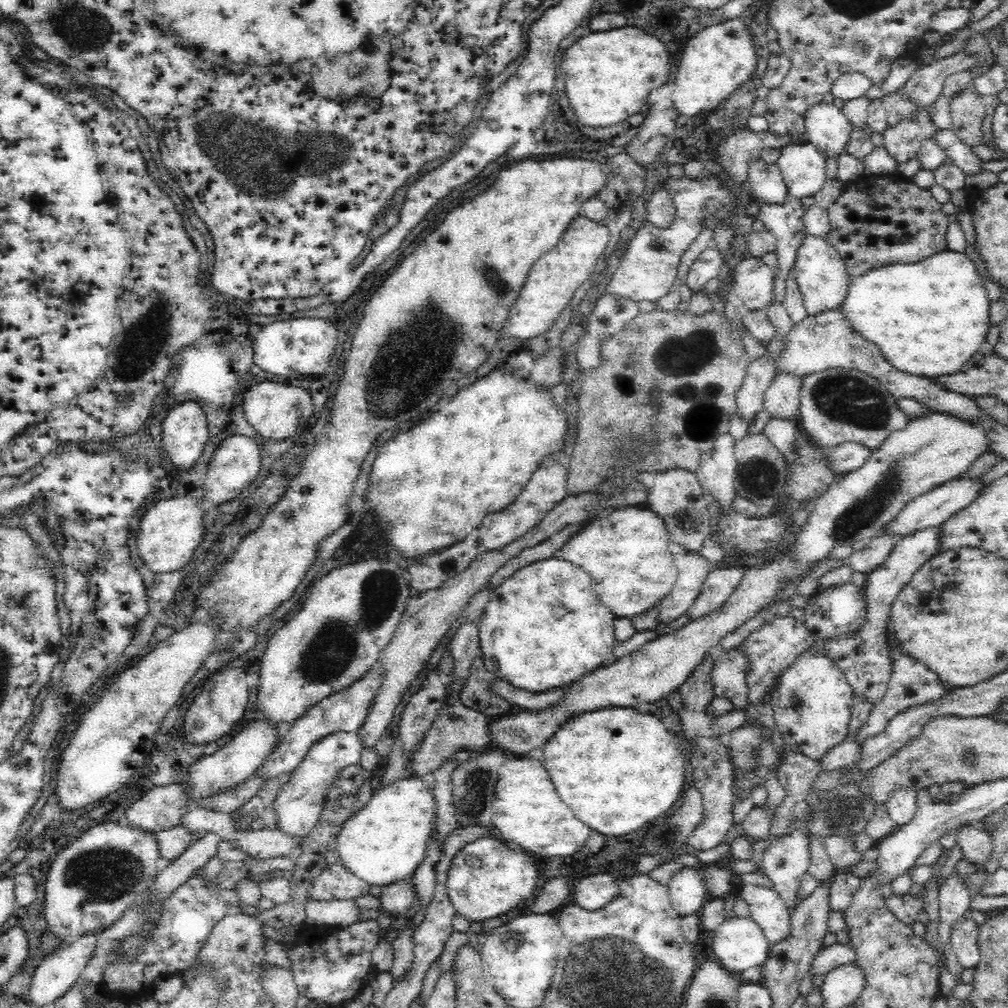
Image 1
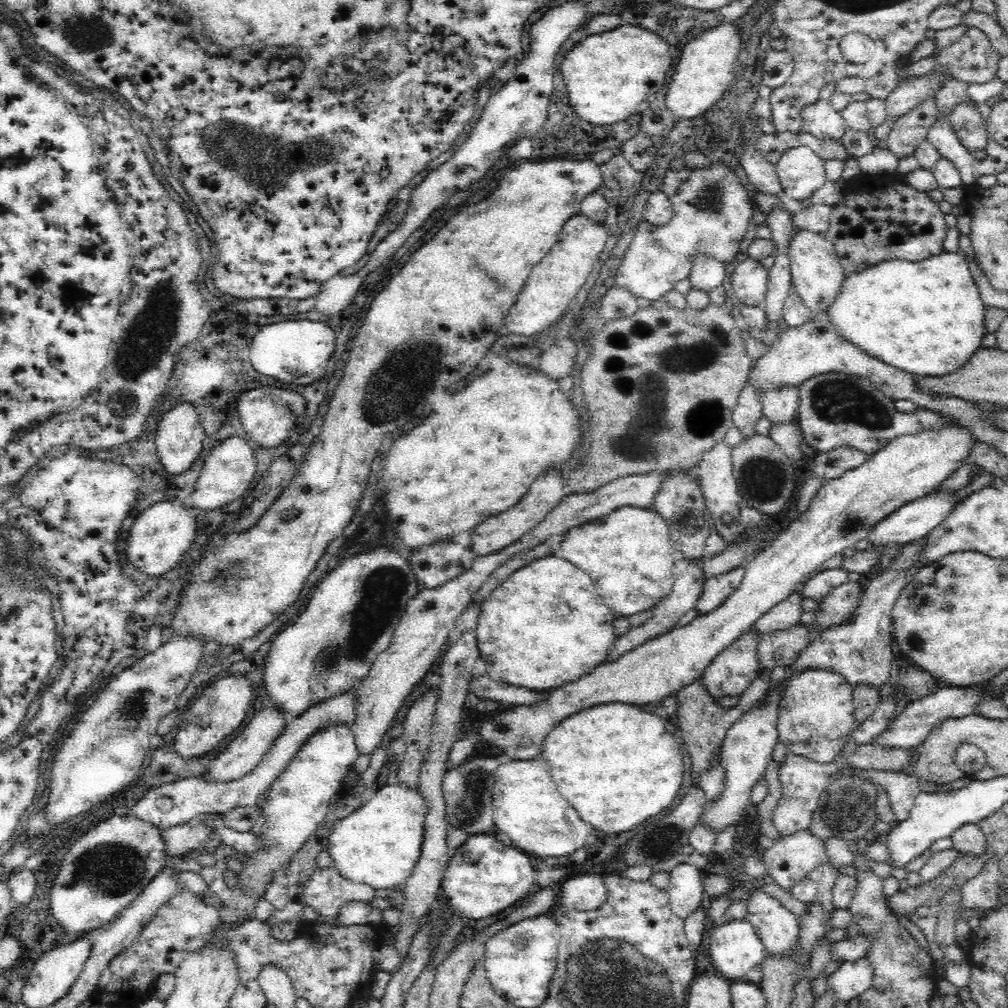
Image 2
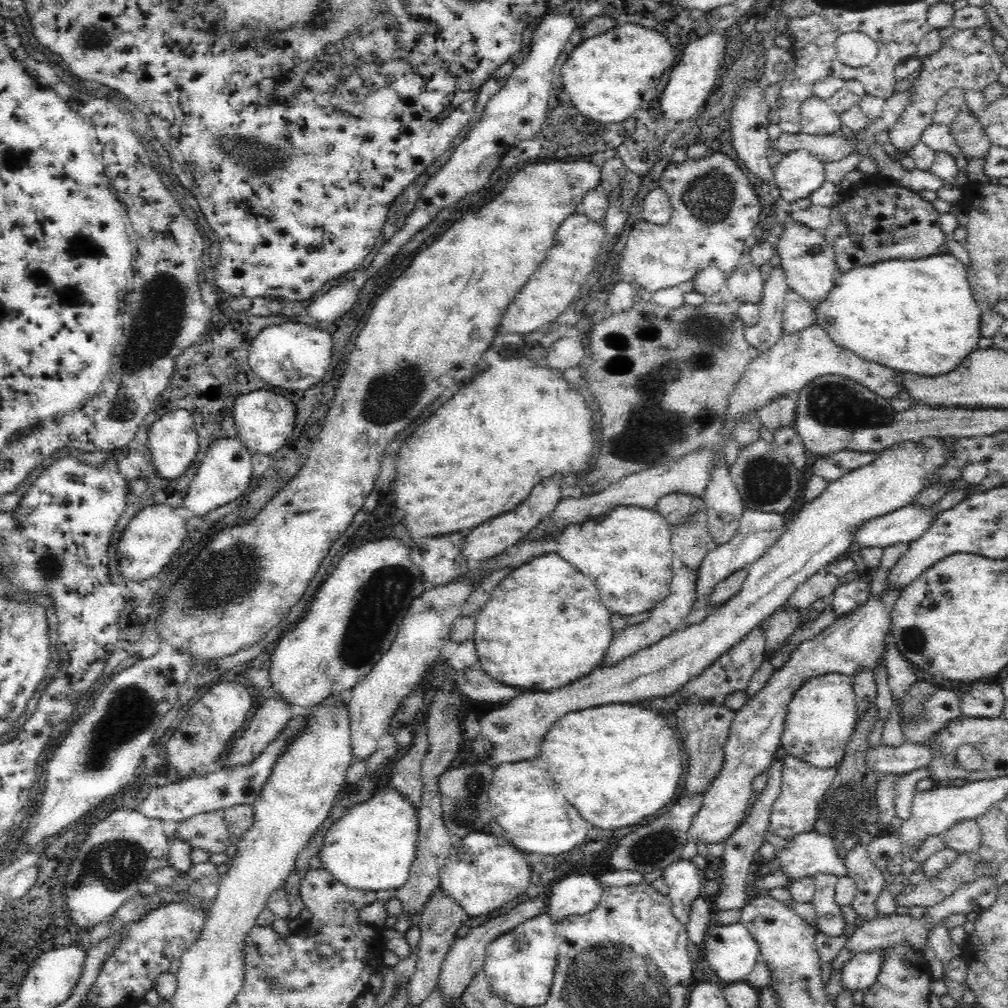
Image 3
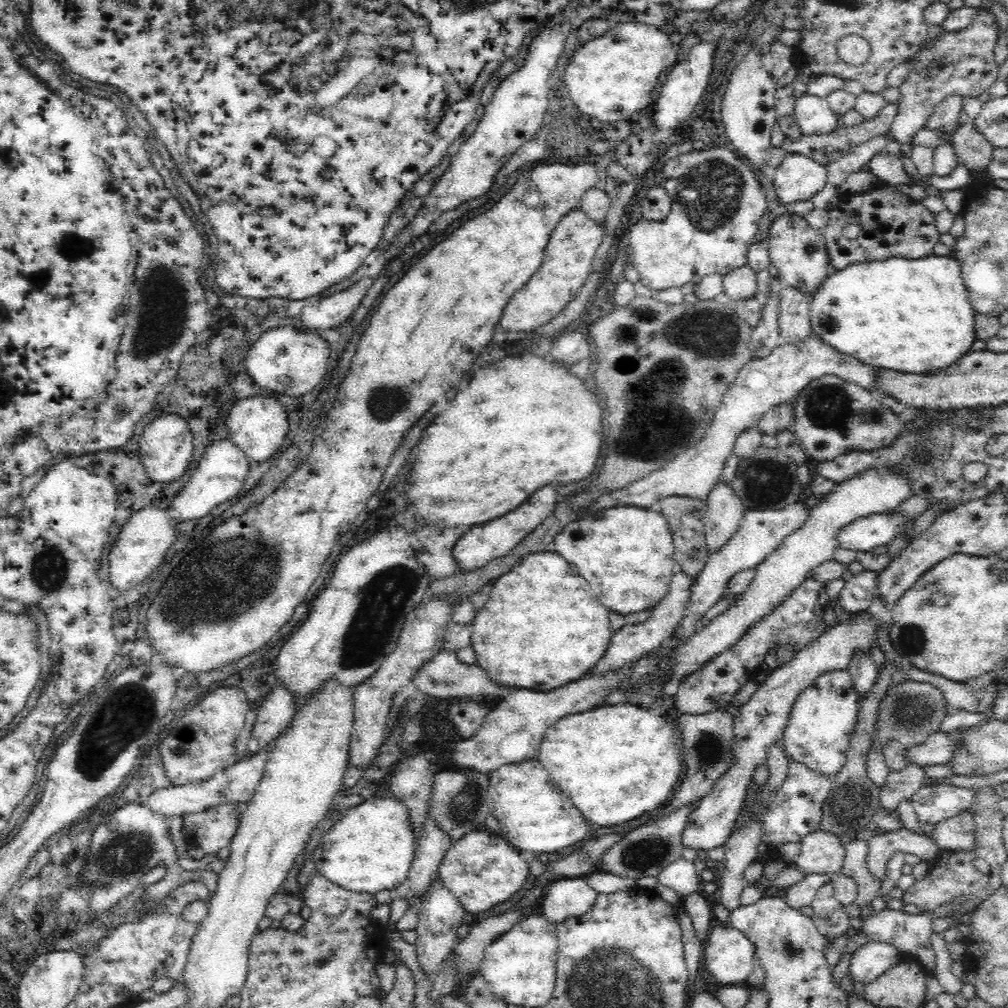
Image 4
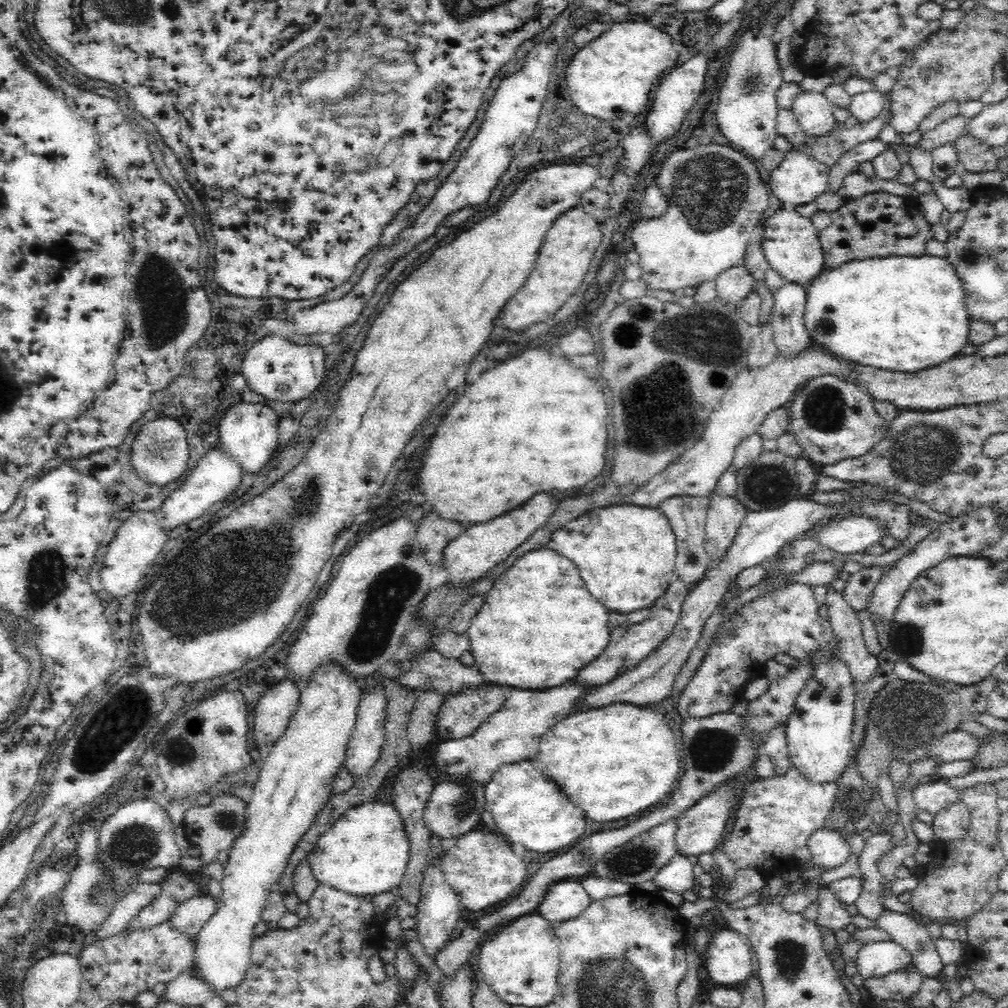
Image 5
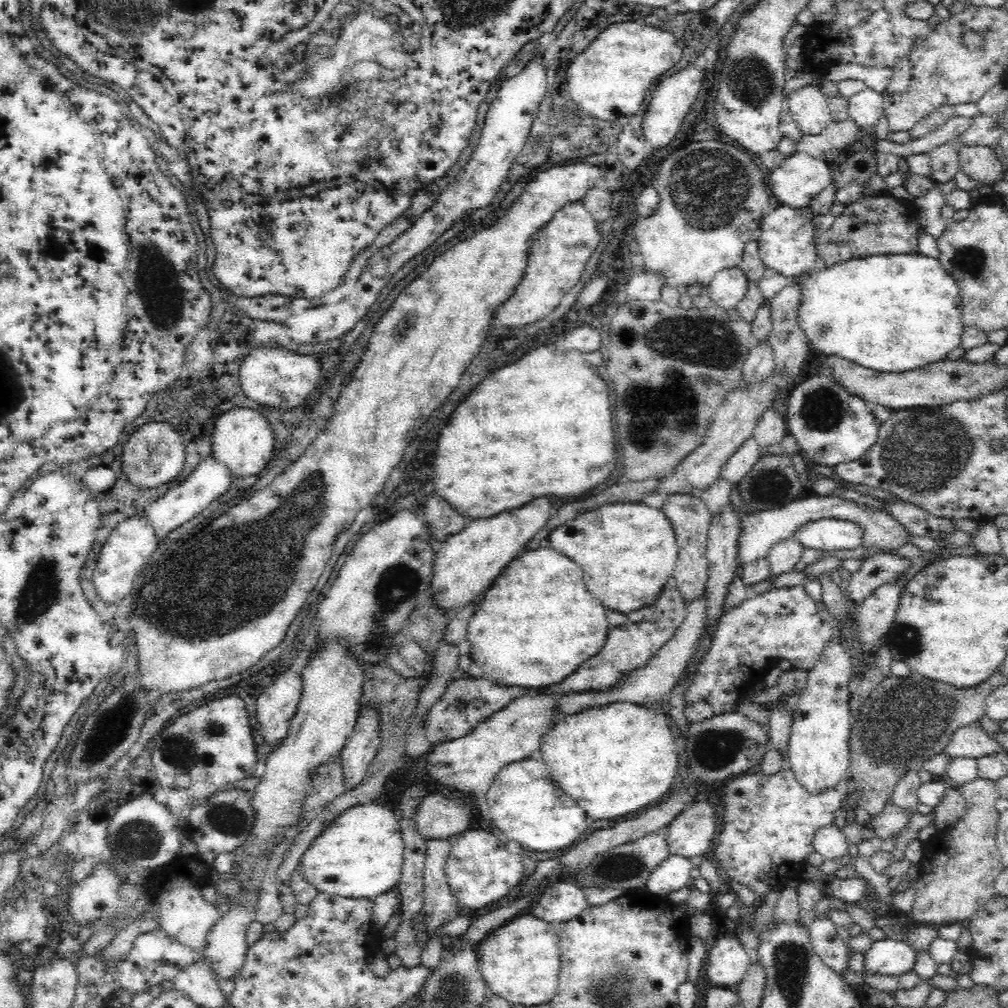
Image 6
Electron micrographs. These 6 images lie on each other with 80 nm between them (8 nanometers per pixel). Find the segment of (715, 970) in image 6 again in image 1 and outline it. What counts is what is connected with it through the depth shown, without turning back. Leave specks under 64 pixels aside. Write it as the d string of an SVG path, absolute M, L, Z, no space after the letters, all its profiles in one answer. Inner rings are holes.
M728 917L712 932L712 949L717 958L736 974L766 962L771 943L750 917Z

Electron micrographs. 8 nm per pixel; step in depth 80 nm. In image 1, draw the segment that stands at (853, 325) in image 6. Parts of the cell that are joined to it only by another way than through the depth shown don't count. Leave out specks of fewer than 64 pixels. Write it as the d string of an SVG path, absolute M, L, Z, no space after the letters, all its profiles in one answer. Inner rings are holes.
M946 250L944 252L937 252L924 260L916 261L914 264L894 263L886 266L880 266L874 268L870 272L866 272L864 276L860 276L858 280L849 282L848 296L842 304L840 304L842 312L846 313L848 320L851 321L854 328L862 335L866 336L866 339L874 341L874 343L880 346L880 351L884 352L886 360L892 362L898 370L906 370L909 375L916 375L919 377L926 377L928 379L935 379L940 376L948 376L958 372L963 366L964 362L968 362L979 352L979 348L982 343L986 343L986 333L990 324L990 300L988 300L988 290L984 286L984 280L974 264L974 260L968 256L968 254L961 252L954 252L952 250Z

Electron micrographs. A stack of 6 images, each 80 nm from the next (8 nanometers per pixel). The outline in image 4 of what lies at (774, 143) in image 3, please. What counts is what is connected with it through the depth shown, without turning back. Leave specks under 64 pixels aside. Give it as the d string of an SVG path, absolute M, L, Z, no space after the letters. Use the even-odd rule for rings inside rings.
M898 101L894 102L894 104L885 103L882 110L880 110L874 118L865 120L862 124L858 124L858 126L843 126L828 134L800 134L800 138L796 139L792 139L790 133L786 133L781 147L787 153L804 153L806 156L812 157L816 162L826 167L827 164L838 160L838 158L842 158L842 156L846 156L846 154L848 154L852 148L856 148L858 144L864 144L864 142L868 142L868 140L873 139L875 136L888 134L892 122L894 122L894 118L896 118L896 114L898 114Z

